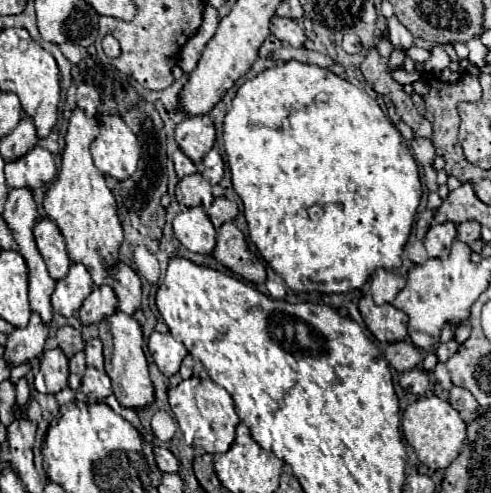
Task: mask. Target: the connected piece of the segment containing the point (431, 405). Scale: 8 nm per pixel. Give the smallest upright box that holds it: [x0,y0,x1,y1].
[402,397,466,469]

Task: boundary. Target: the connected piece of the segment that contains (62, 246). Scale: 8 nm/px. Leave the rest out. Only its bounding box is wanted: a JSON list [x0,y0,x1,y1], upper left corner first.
[34,219,70,279]

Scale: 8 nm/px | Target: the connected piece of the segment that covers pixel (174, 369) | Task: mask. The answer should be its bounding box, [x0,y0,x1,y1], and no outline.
[148,331,188,377]

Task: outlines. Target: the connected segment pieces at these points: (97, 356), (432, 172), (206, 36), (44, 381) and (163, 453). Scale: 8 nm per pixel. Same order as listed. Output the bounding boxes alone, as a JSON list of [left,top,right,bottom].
[[84,337,104,371],[410,137,436,189],[178,7,218,73],[34,347,68,394],[154,447,178,473]]

